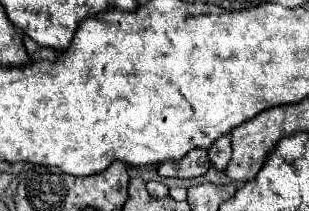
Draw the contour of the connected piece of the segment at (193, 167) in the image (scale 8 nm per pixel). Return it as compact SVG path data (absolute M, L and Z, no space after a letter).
M194 149L186 157L178 161L164 161L158 167L158 173L162 177L180 177L180 179L190 179L190 177L200 177L208 171L210 161L206 149Z

